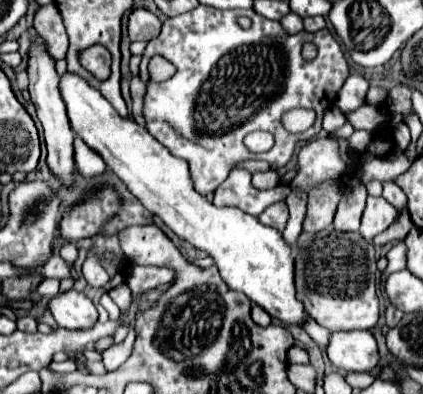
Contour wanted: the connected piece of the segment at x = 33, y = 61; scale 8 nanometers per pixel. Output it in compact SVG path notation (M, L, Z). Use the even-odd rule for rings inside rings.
M41 39L31 41L29 47L29 63L27 63L27 75L29 75L29 95L31 95L31 103L37 109L37 117L43 123L45 129L45 143L47 143L47 165L53 173L57 173L65 185L69 185L69 181L73 179L73 169L75 169L75 161L73 161L73 131L69 125L69 117L65 113L63 107L63 99L59 95L59 75L55 71L55 59L53 55L47 51L47 45Z

